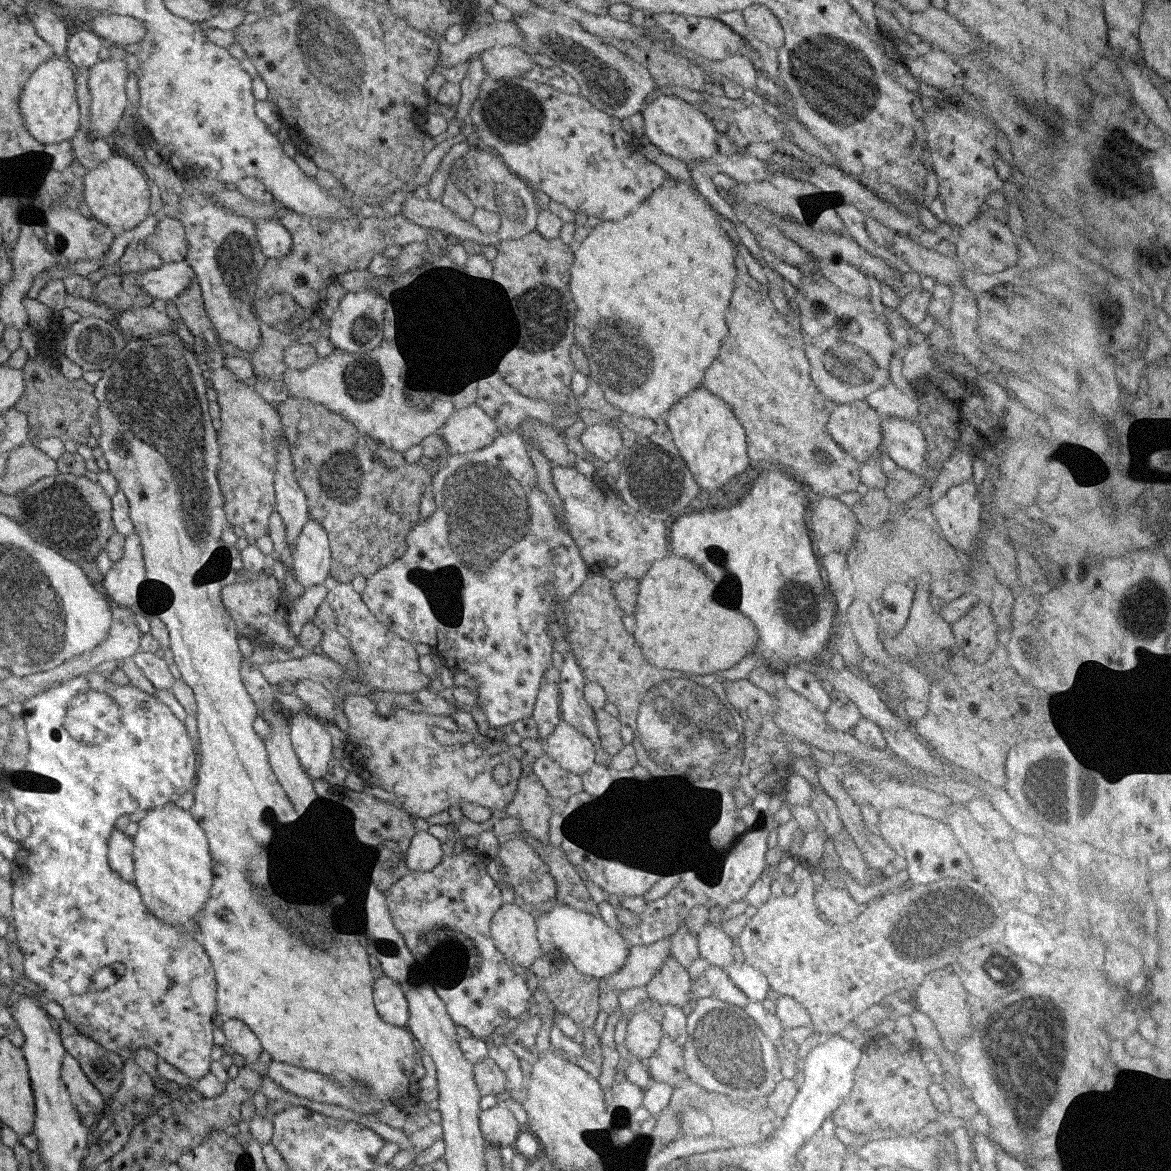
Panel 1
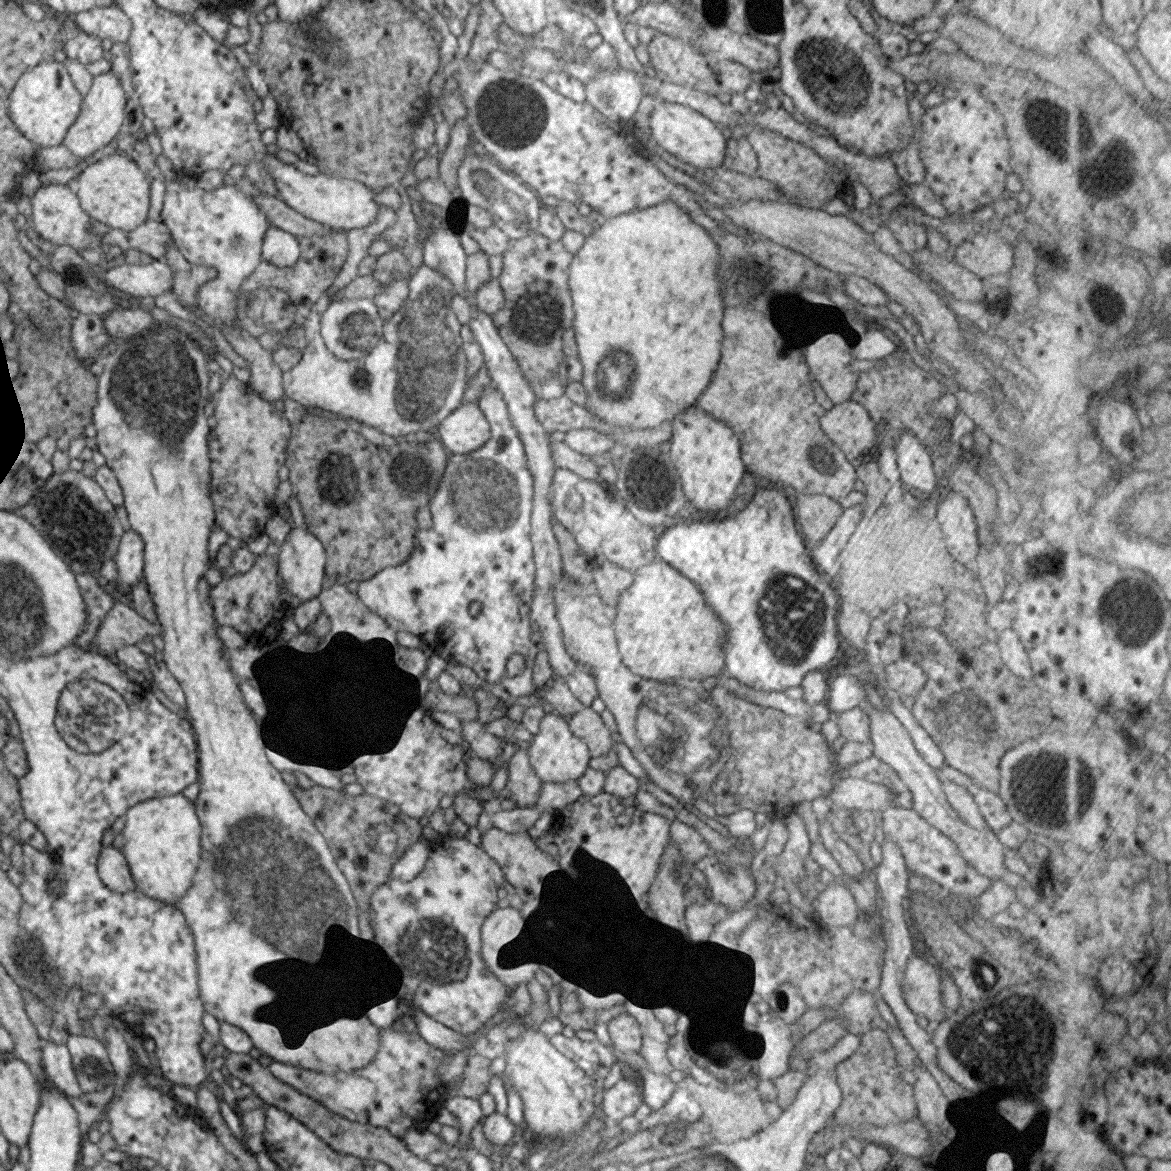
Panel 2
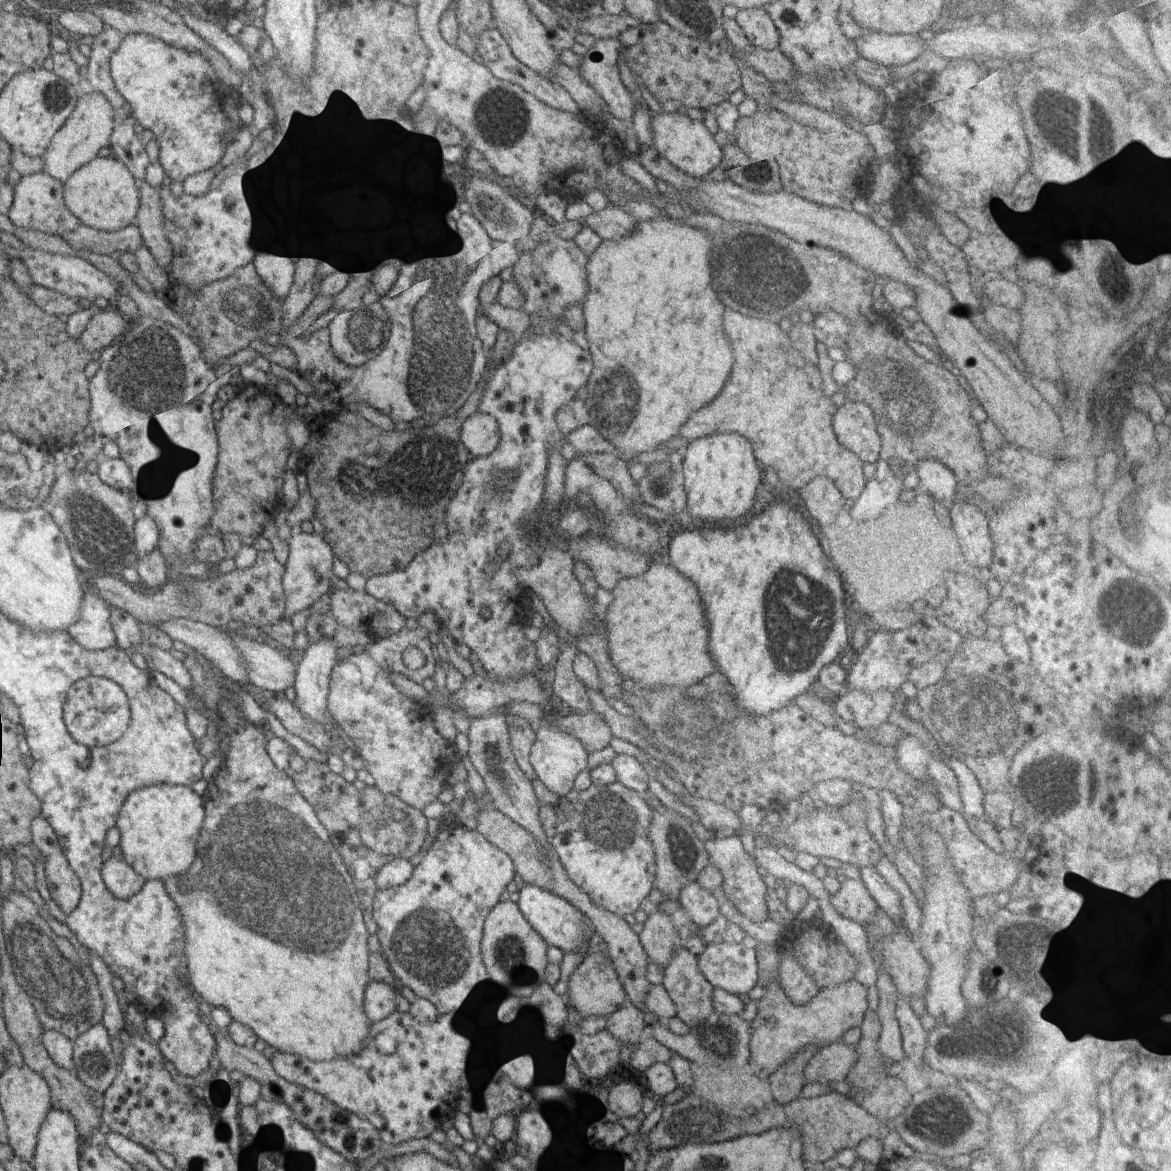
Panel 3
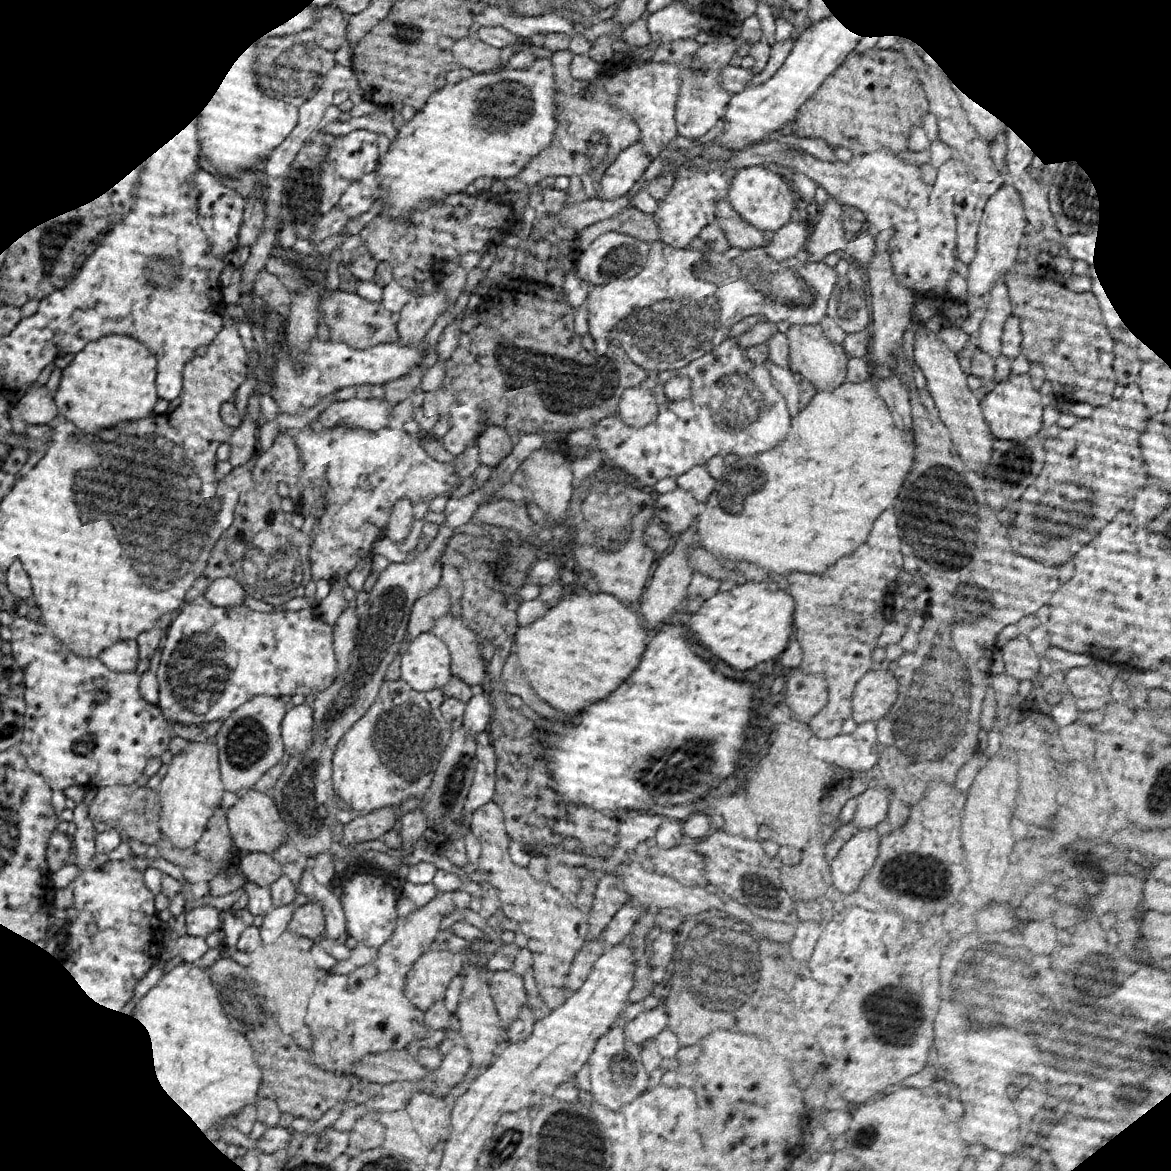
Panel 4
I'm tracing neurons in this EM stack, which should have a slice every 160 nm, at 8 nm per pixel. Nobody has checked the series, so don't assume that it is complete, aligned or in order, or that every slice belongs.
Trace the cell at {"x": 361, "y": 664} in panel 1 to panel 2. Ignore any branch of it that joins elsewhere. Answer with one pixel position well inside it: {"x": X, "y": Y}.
{"x": 353, "y": 626}

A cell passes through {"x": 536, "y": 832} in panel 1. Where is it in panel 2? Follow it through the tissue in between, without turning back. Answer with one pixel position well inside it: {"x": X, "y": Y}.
{"x": 524, "y": 789}

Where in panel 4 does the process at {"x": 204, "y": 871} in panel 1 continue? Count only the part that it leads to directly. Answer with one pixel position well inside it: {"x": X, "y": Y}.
{"x": 112, "y": 381}

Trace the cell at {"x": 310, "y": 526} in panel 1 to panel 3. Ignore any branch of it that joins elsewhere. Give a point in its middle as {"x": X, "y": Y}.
{"x": 309, "y": 571}

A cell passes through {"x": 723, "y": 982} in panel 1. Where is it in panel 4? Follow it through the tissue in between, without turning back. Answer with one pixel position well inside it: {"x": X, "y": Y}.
{"x": 307, "y": 923}

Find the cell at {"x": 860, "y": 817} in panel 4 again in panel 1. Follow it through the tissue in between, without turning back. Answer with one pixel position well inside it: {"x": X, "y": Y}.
{"x": 904, "y": 442}

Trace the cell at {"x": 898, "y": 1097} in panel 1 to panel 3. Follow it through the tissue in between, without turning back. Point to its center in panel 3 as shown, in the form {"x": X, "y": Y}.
{"x": 885, "y": 1096}

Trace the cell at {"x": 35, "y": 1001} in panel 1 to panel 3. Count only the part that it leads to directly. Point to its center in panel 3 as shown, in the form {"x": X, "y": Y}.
{"x": 56, "y": 1166}

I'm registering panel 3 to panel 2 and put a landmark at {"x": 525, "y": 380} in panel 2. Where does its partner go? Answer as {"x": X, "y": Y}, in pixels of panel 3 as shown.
{"x": 536, "y": 375}

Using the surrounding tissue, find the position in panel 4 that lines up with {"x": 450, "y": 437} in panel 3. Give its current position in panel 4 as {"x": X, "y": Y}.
{"x": 621, "y": 377}

